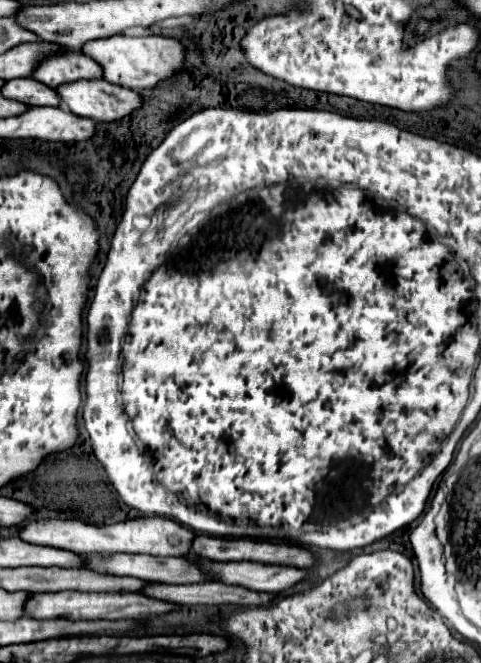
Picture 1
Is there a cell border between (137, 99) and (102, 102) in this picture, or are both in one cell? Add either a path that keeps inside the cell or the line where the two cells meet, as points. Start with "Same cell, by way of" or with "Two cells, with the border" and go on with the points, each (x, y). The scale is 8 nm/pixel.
Same cell, by way of (117, 106), (105, 99)

